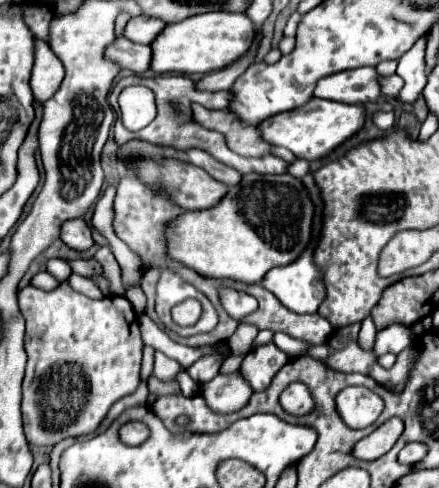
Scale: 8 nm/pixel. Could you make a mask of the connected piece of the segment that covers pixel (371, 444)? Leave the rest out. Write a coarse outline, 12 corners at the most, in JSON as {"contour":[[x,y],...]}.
{"contour":[[390,418],[354,446],[360,460],[380,458],[396,444],[404,427]]}

